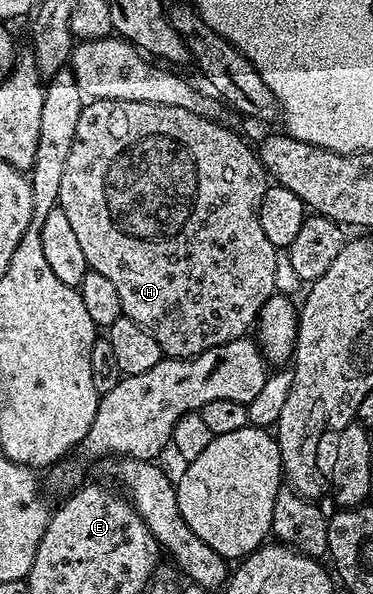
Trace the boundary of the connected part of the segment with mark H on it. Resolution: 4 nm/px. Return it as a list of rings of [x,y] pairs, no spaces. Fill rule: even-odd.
[[[89,100],[82,115],[78,115],[78,132],[74,134],[74,147],[70,147],[70,155],[66,158],[58,207],[66,211],[66,219],[70,219],[72,230],[86,254],[89,270],[114,283],[118,299],[122,299],[124,316],[158,339],[158,347],[162,347],[165,358],[179,359],[196,357],[202,351],[210,351],[210,347],[245,336],[248,328],[257,324],[264,304],[276,293],[274,263],[278,250],[270,239],[266,239],[260,218],[262,195],[266,195],[269,184],[270,178],[262,167],[257,150],[253,146],[251,149],[238,134],[231,133],[220,121],[194,115],[194,111],[182,111],[182,107],[166,107],[158,103]]]

